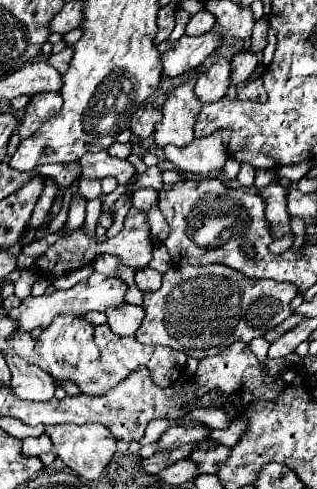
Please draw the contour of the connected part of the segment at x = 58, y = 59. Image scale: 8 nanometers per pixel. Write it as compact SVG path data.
M65 48L65 50L63 50L63 52L59 52L59 54L51 54L47 62L49 62L57 72L61 72L61 74L63 74L63 70L67 70L67 68L69 68L71 58L73 58L73 48Z

